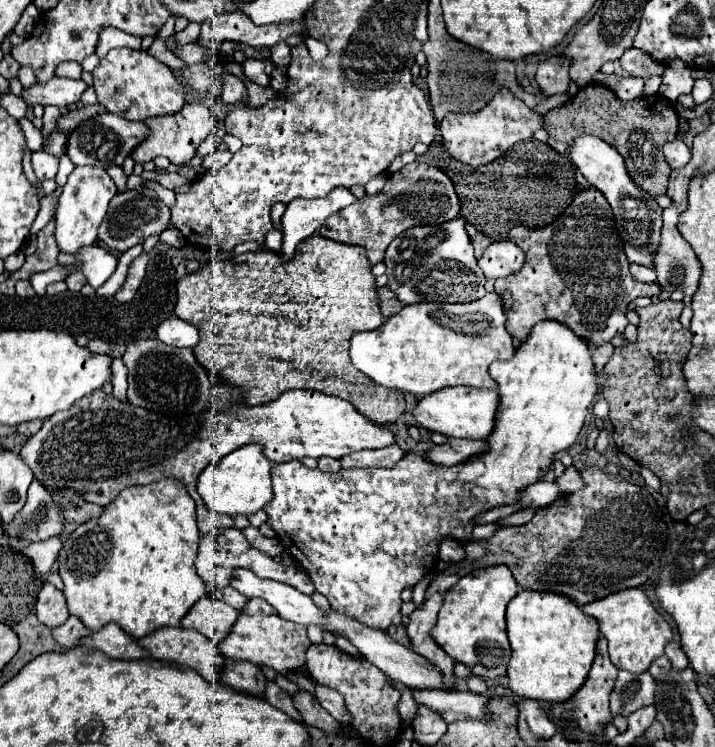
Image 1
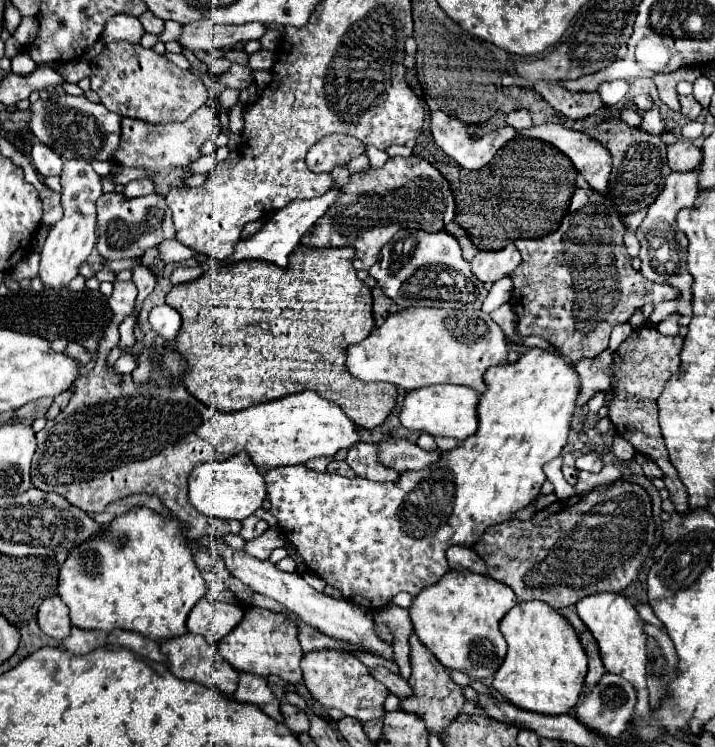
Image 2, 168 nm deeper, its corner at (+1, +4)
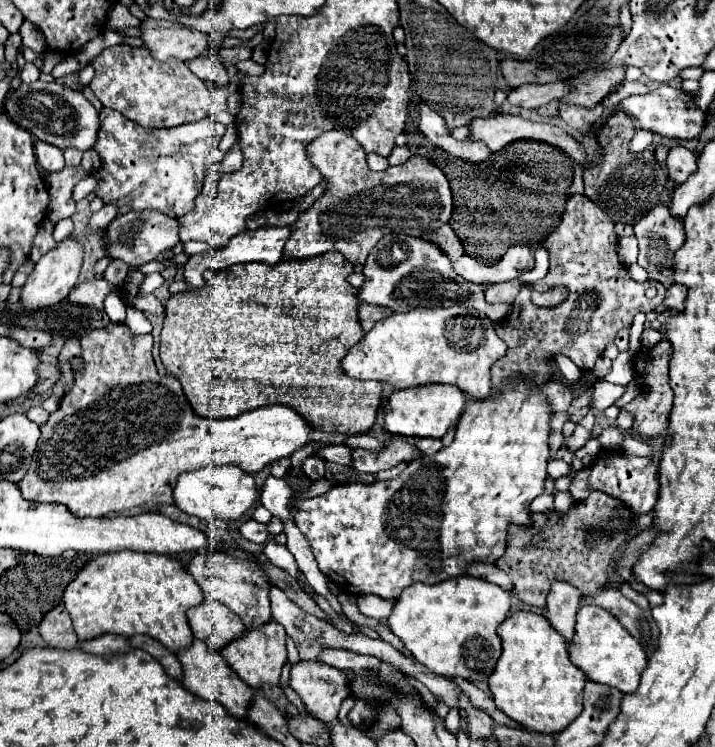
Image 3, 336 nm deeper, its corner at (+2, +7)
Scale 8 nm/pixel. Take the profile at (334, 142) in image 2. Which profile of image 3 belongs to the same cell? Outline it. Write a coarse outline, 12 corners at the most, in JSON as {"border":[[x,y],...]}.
{"border":[[352,136],[306,152],[328,188],[292,224],[286,258],[364,264],[384,234],[452,216],[440,168],[368,168]]}

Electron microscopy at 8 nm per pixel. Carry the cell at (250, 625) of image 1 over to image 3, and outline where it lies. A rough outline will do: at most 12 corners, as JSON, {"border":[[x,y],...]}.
{"border":[[276,620],[220,654],[252,688],[278,684],[286,632]]}

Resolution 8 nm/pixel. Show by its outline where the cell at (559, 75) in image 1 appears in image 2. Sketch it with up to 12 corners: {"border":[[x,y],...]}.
{"border":[[561,83],[533,89],[561,115],[583,119],[605,107],[599,93],[569,93]]}

